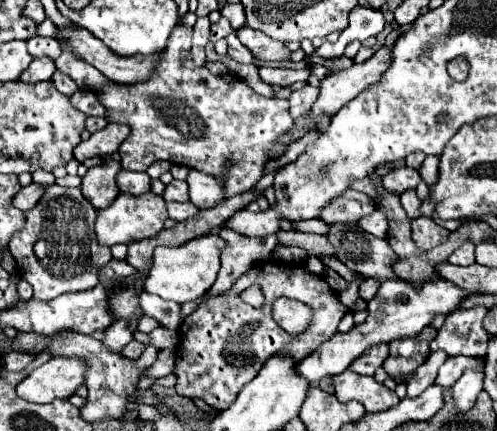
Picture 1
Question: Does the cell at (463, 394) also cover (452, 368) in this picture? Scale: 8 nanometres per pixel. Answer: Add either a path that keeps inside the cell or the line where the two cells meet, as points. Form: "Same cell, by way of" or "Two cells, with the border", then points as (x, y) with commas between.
Two cells, with the border (451, 387), (456, 383), (456, 380), (460, 378), (464, 370), (469, 369), (469, 367), (477, 367), (479, 363)

